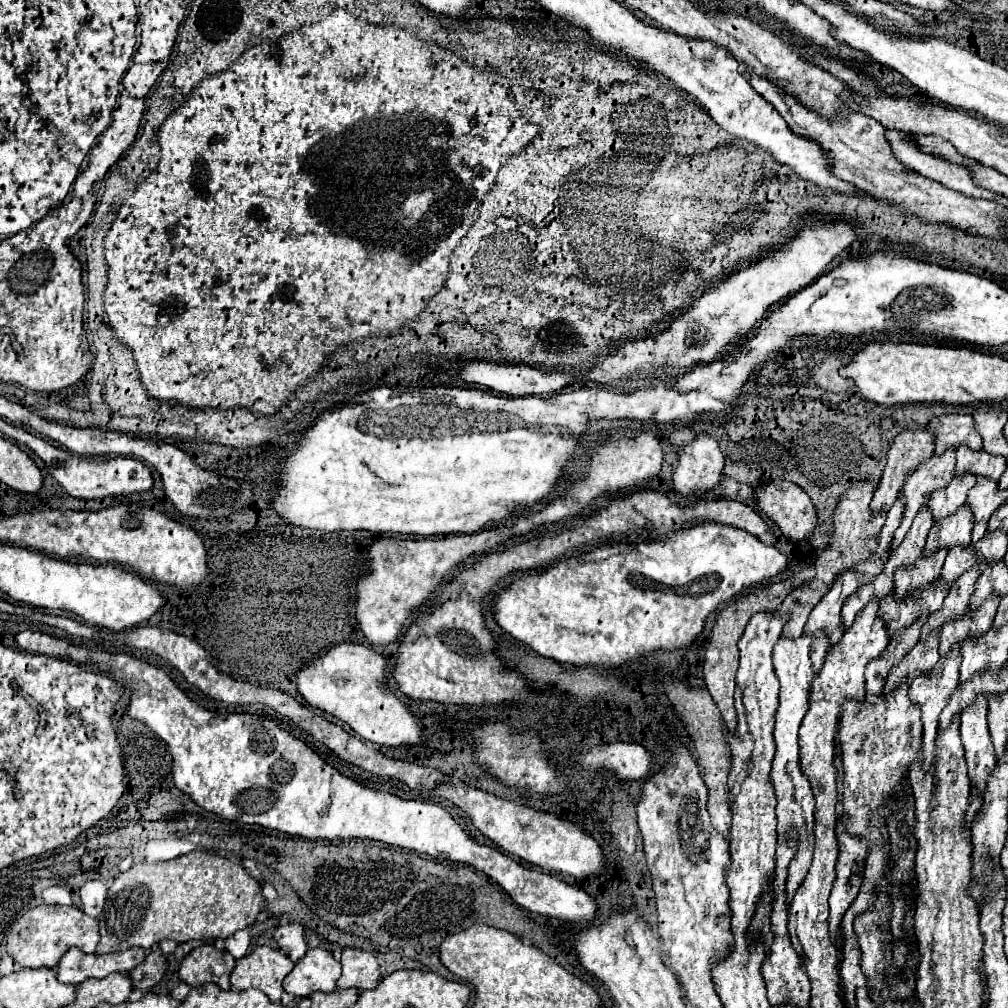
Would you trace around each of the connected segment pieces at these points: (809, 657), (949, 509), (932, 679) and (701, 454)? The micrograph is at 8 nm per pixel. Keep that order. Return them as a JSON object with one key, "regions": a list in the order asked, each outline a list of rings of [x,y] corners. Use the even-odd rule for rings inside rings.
{"regions":[[[[802,634],[798,640],[780,638],[774,646],[774,670],[780,680],[780,704],[776,710],[776,726],[774,726],[774,740],[776,740],[776,756],[772,766],[772,786],[776,792],[776,820],[778,820],[778,836],[784,836],[788,830],[798,832],[798,848],[796,858],[792,858],[788,866],[786,878],[786,906],[792,902],[792,894],[808,874],[808,864],[812,864],[812,818],[814,818],[814,798],[812,786],[804,772],[800,770],[800,744],[798,744],[798,728],[802,724],[804,714],[808,712],[808,698],[812,690],[812,680],[820,672],[824,658],[828,654],[828,638],[824,634]]],[[[966,474],[964,478],[954,478],[948,488],[936,490],[932,498],[926,502],[932,510],[934,522],[940,522],[940,518],[946,518],[948,514],[954,514],[960,506],[968,500],[968,490],[976,484],[976,478],[972,474]]],[[[954,646],[946,656],[942,656],[938,660],[938,664],[934,666],[934,670],[930,672],[930,676],[926,678],[914,678],[908,690],[908,696],[914,704],[920,706],[922,712],[922,724],[924,724],[924,760],[922,760],[922,768],[928,770],[934,758],[934,740],[936,740],[936,730],[938,730],[938,716],[944,710],[944,706],[948,704],[948,698],[952,696],[952,690],[956,690],[958,686],[958,666],[960,666],[962,658],[960,658],[960,646]]],[[[700,434],[678,452],[674,488],[682,498],[694,500],[700,492],[708,492],[722,482],[722,470],[724,456],[718,442],[708,434]]]]}

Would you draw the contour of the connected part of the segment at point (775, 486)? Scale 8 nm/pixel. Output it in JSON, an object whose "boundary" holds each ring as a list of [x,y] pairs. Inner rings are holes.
{"boundary":[[[770,482],[756,490],[760,510],[774,520],[790,540],[808,540],[818,522],[812,500],[792,482]]]}

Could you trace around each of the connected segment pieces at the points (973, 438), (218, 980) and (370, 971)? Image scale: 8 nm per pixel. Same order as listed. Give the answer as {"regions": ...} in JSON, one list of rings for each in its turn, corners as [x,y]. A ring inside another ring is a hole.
{"regions":[[[[948,414],[930,422],[928,426],[934,434],[934,454],[944,454],[948,448],[968,446],[972,450],[982,450],[982,438],[974,430],[974,420],[970,414]]],[[[202,944],[194,948],[180,964],[180,980],[190,986],[214,982],[222,990],[230,990],[230,972],[234,968],[234,956],[216,944]]],[[[344,948],[340,964],[342,964],[342,976],[338,980],[338,988],[370,990],[378,986],[380,968],[372,952],[358,948]]]]}

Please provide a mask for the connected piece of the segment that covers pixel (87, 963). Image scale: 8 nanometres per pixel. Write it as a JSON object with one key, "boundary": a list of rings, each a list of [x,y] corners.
{"boundary":[[[76,948],[68,950],[56,966],[58,980],[64,984],[80,984],[86,978],[104,978],[112,972],[130,972],[146,958],[148,950],[128,948],[112,954],[84,954]]]}

